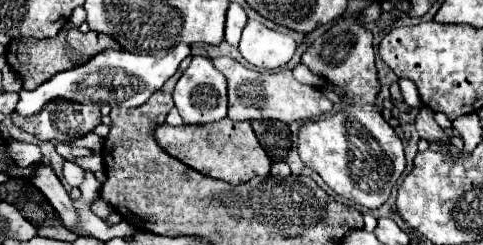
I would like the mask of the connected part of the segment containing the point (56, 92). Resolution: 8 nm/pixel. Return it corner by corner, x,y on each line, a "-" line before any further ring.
177,46
167,56
155,58
155,56
139,56
131,52
115,52
105,50
103,54
97,54
87,64
77,66
73,70
65,70
55,74
51,80
41,84
37,90
19,90
19,102
17,112
21,116
33,116
41,110
41,106
53,98
65,98
73,102
125,102
129,100
129,106
141,106
145,104
153,92
161,90
161,86
177,72
183,58
187,58
191,52
189,46

